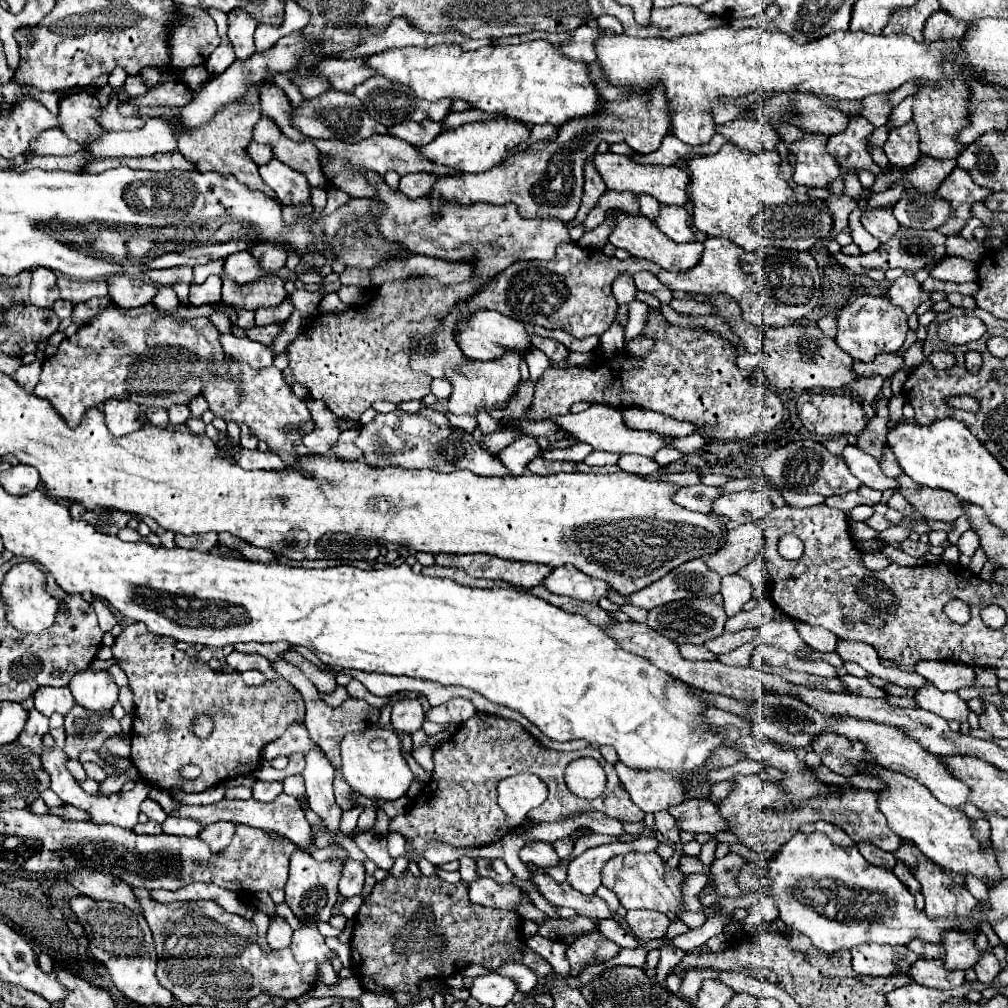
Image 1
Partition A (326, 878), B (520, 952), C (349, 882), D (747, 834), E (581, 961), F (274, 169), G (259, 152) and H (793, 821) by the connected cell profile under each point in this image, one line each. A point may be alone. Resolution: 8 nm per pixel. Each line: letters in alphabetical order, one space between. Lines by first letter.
A
B
C
D H
E
F
G

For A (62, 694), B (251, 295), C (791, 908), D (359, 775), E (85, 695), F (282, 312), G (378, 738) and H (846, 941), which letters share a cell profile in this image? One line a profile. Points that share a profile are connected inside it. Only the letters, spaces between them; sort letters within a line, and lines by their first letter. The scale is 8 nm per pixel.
A
B
C H
D G
E
F

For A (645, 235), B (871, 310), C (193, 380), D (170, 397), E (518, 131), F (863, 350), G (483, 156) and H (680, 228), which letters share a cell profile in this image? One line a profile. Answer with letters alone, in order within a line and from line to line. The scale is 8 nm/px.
A
B F
C D
E G
H

